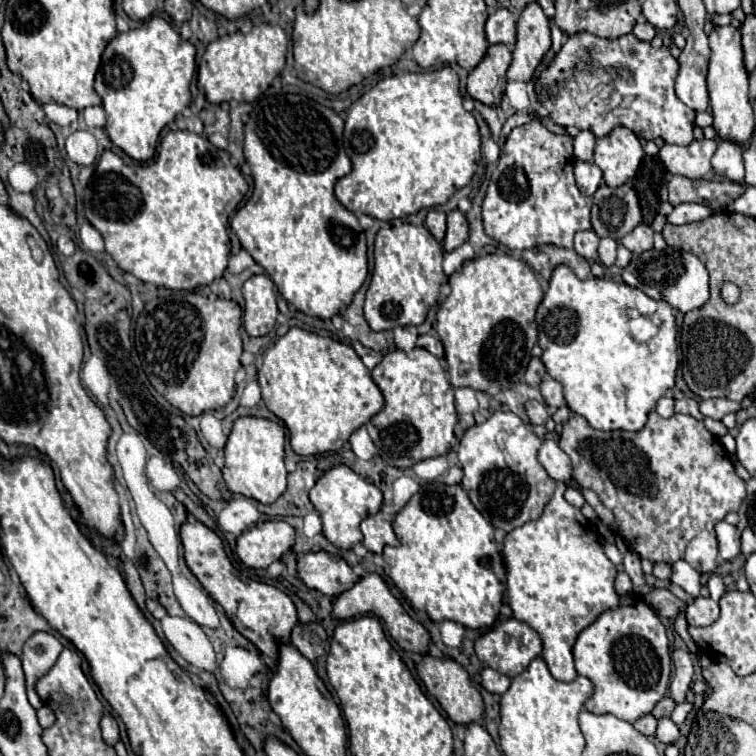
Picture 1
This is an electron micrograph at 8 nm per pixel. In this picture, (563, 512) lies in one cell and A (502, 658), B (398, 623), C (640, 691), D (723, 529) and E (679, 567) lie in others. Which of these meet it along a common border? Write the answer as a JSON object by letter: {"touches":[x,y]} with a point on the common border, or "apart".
{"A":{"touches":[532,629]},"B":"apart","C":{"touches":[583,629]},"D":"apart","E":"apart"}

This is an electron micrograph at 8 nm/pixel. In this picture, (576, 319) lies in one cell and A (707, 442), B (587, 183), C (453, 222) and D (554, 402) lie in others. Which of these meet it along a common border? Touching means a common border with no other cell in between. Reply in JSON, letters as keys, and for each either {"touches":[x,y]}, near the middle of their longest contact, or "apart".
{"A":{"touches":[613,429]},"B":"apart","C":"apart","D":{"touches":[560,385]}}

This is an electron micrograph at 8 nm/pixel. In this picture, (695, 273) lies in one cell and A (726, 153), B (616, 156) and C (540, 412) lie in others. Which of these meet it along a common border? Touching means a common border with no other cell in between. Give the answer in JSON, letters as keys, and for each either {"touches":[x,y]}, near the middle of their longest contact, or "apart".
{"A":"apart","B":"apart","C":"apart"}

